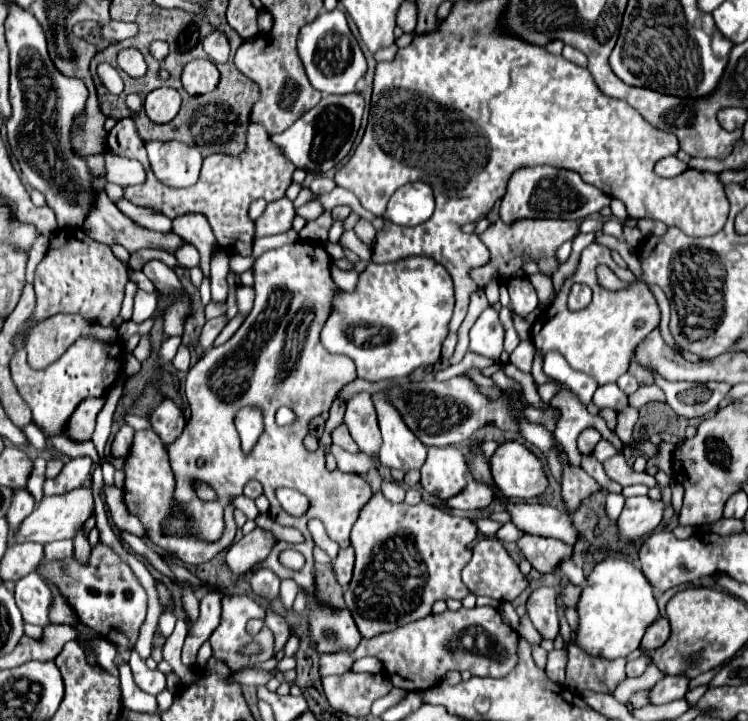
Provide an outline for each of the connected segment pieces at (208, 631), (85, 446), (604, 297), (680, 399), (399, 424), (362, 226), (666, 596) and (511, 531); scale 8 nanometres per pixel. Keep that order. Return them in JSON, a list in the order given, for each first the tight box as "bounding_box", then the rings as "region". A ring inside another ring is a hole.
[{"bounding_box":[182,591,220,667],"region":[[[210,591],[202,601],[200,601],[200,617],[198,621],[188,629],[184,647],[182,647],[182,663],[186,667],[192,667],[196,663],[196,653],[204,641],[212,635],[220,621],[220,591]]]},{"bounding_box":[48,435,100,461],"region":[[[52,435],[52,439],[48,439],[60,453],[66,453],[70,457],[82,457],[82,455],[90,455],[94,461],[100,459],[100,455],[96,453],[96,447],[92,441],[88,443],[74,443],[74,441],[68,441],[66,437],[60,437],[60,435]]]},{"bounding_box":[533,243,660,385],"region":[[[596,243],[588,245],[580,255],[576,273],[564,281],[556,301],[551,303],[548,310],[539,315],[539,319],[533,324],[534,345],[542,351],[560,351],[572,369],[592,375],[600,385],[616,381],[622,373],[628,371],[636,345],[660,325],[660,307],[656,303],[654,293],[648,289],[648,285],[634,282],[634,278],[631,271],[614,262],[608,247]],[[604,263],[620,280],[629,283],[628,289],[612,293],[598,285],[596,268]],[[574,283],[586,283],[592,289],[592,303],[582,311],[570,311],[566,305],[570,287]],[[549,312],[550,316],[547,314]]]},{"bounding_box":[654,373,732,417],"region":[[[654,373],[656,385],[664,391],[666,403],[682,417],[702,417],[718,409],[718,403],[728,395],[732,385],[716,381],[680,381],[670,383]]]},{"bounding_box":[372,393,426,469],"region":[[[388,393],[372,395],[378,423],[382,431],[382,449],[380,449],[380,463],[392,469],[420,469],[424,465],[426,447],[416,439],[416,435],[404,425],[400,413],[394,409]]]},{"bounding_box":[354,219,376,245],"region":[[[360,219],[358,221],[358,225],[354,227],[354,231],[356,231],[356,235],[366,243],[366,245],[374,245],[376,243],[376,229],[372,227],[372,223],[368,223],[366,219]]]},{"bounding_box":[658,583,694,618],"region":[[[685,583],[676,587],[673,587],[672,589],[669,589],[668,591],[666,591],[661,598],[658,600],[658,607],[659,607],[659,612],[660,615],[664,618],[667,618],[666,615],[666,603],[668,602],[668,600],[670,599],[670,597],[672,597],[672,595],[674,595],[675,593],[677,593],[678,591],[682,591],[684,589],[688,589],[690,587],[693,587],[694,585],[692,583]]]},{"bounding_box":[496,523,524,541],"region":[[[506,523],[502,525],[502,529],[496,533],[496,539],[500,541],[518,541],[524,535],[522,529],[518,529],[514,523]]]}]

